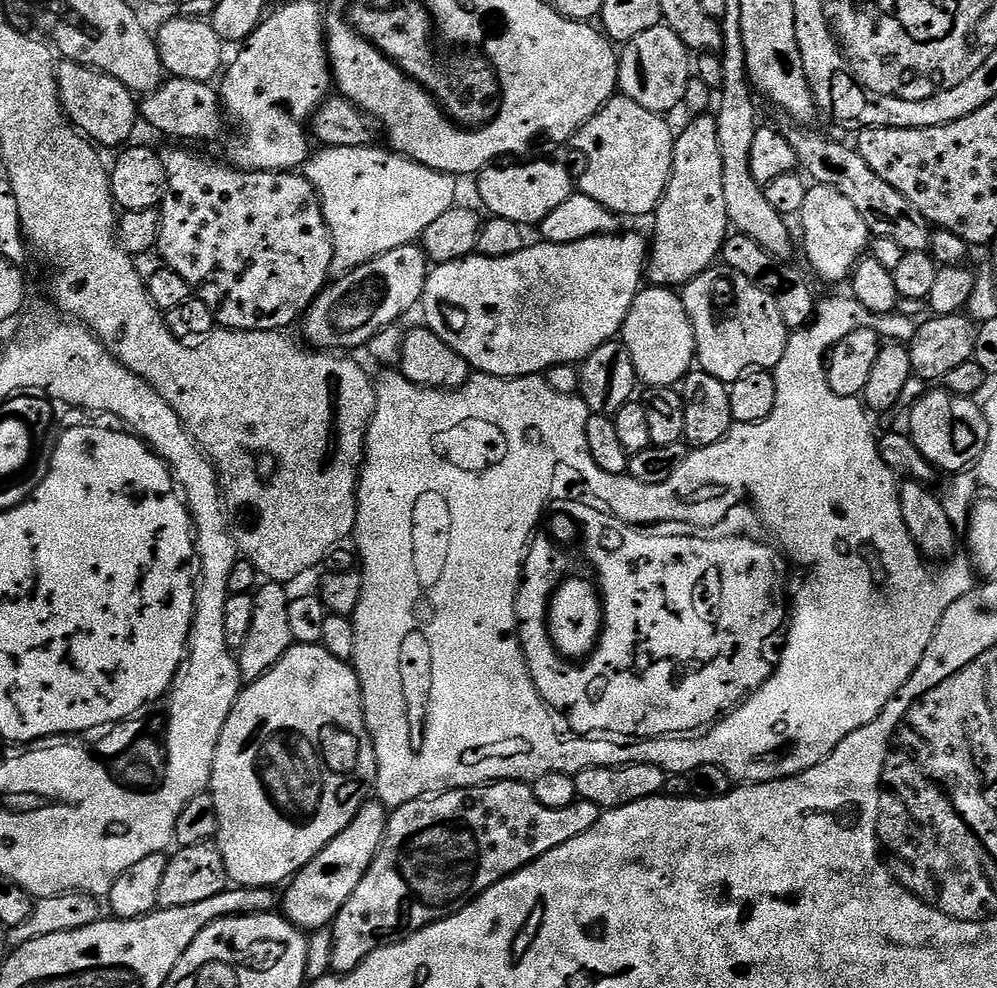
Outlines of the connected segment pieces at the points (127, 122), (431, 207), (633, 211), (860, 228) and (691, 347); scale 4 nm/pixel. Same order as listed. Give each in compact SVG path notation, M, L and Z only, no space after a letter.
M71 62L61 63L57 67L56 81L64 115L93 145L101 149L119 149L131 141L128 139L136 128L136 120L138 124L138 100L131 90L122 86L122 82L110 78L105 72L96 71L88 64Z
M338 146L313 151L302 175L320 196L326 226L332 235L333 273L351 272L398 246L417 243L426 226L456 207L455 176L430 170L387 147Z
M617 94L605 102L604 107L581 126L574 137L574 145L584 155L588 165L584 173L578 176L578 188L583 195L594 198L594 202L602 202L610 211L621 218L627 216L648 216L655 213L664 196L668 180L672 177L672 159L674 158L674 142L665 117L658 112L651 112L638 102L623 94Z
M813 183L806 194L806 202L802 202L802 210L798 217L800 232L804 235L804 256L808 259L808 264L824 280L836 284L839 280L847 281L851 277L852 269L860 257L865 255L870 248L870 233L862 214L854 210L853 204L838 190L834 190L825 184Z
M644 286L637 292L630 319L622 329L622 342L634 362L637 381L648 388L679 385L693 371L696 358L694 326L684 309L684 301L668 286Z

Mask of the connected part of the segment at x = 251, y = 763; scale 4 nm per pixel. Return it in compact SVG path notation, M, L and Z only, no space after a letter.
M313 642L313 644L293 643L292 647L286 650L286 654L278 661L269 672L262 674L262 678L251 681L247 686L241 687L240 697L234 702L234 706L230 710L230 718L226 718L226 726L222 726L222 734L218 738L218 750L214 754L214 766L212 767L212 782L210 791L214 798L214 806L218 806L218 830L216 831L215 843L220 845L220 853L222 854L222 862L226 862L226 870L228 871L229 881L233 885L241 888L264 887L273 888L283 885L292 879L296 873L303 870L310 861L314 859L334 838L338 838L338 834L342 834L342 830L346 830L346 826L350 826L350 822L358 814L358 810L363 804L369 803L370 797L373 795L376 787L376 755L374 754L374 746L372 739L368 733L368 727L364 721L364 703L362 702L362 690L360 683L356 677L356 669L346 660L334 658L334 654L330 654L330 650L326 650L323 644Z

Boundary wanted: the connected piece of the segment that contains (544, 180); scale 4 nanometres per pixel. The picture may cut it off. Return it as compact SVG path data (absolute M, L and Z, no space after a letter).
M532 160L529 164L512 164L509 168L496 168L500 166L489 166L483 168L477 175L478 189L482 196L485 209L492 216L506 218L510 222L521 226L539 225L540 221L550 214L550 210L555 210L566 202L566 198L574 195L574 176L568 173L568 168L564 164L559 164L556 160Z

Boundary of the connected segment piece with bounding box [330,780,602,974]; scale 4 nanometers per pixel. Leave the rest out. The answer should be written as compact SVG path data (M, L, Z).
M497 780L478 788L455 788L406 802L389 815L384 841L374 862L362 882L358 882L358 890L354 890L330 925L332 972L353 972L374 950L462 911L469 902L490 890L490 886L542 858L542 854L554 850L554 846L562 846L562 842L586 834L586 830L598 822L601 811L594 802L579 798L562 810L550 810L550 806L542 806L542 802L534 798L527 783L518 780Z

